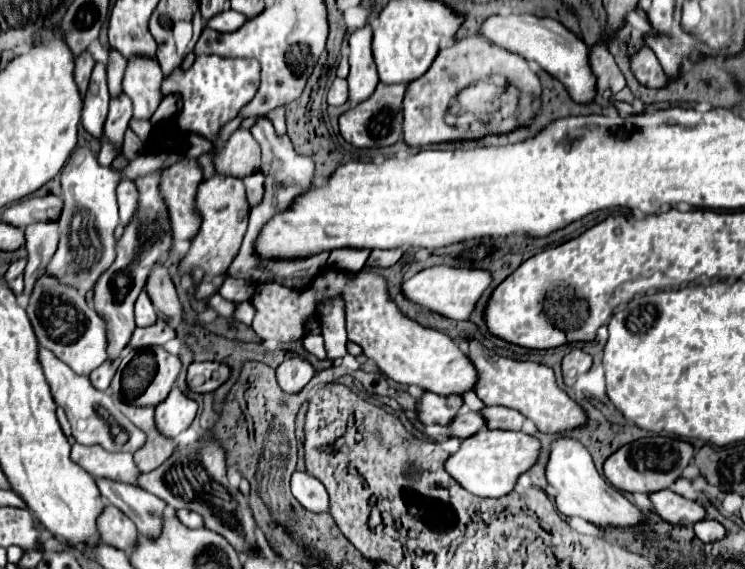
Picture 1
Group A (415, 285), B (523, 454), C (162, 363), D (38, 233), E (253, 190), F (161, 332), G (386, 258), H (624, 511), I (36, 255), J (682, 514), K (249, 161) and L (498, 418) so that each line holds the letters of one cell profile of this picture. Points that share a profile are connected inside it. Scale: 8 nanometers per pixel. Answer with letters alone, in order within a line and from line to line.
A
B
C
D I
E
F
G
H
J
K
L

